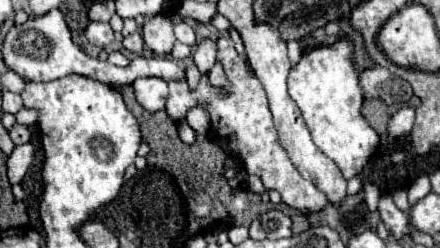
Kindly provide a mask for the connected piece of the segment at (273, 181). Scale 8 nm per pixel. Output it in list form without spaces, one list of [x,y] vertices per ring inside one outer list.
[[[230,36],[218,38],[218,54],[216,60],[222,62],[226,72],[226,84],[224,86],[212,86],[208,80],[208,74],[200,76],[200,84],[192,90],[188,86],[188,80],[174,80],[170,82],[170,98],[166,102],[166,112],[172,120],[184,118],[188,110],[196,106],[206,106],[208,118],[210,118],[210,130],[208,138],[218,144],[226,154],[236,154],[242,162],[248,174],[254,174],[262,180],[266,190],[278,190],[282,196],[282,202],[286,202],[290,208],[310,214],[324,210],[330,200],[328,196],[318,190],[310,180],[304,180],[300,172],[292,166],[286,150],[278,142],[276,128],[272,124],[272,114],[268,110],[266,92],[260,84],[260,80],[252,74],[248,68],[246,54],[240,54],[234,48],[234,42]]]

